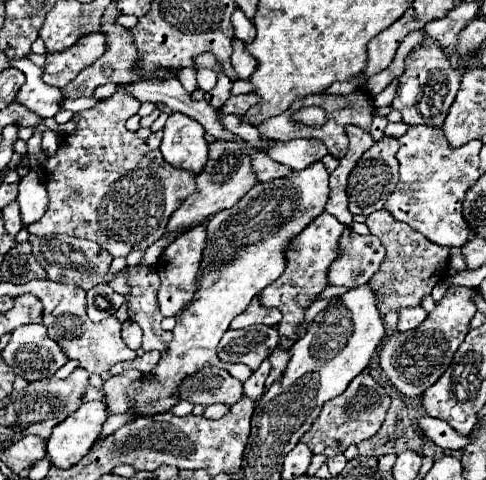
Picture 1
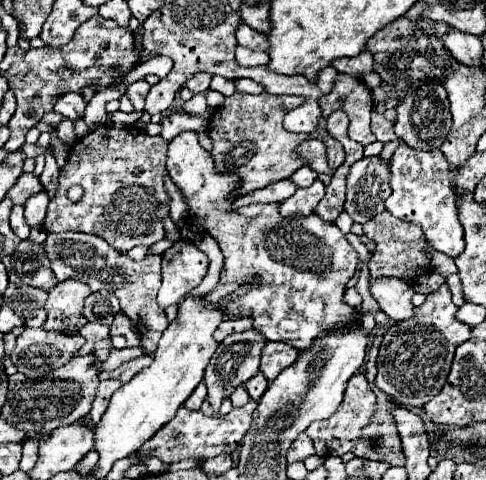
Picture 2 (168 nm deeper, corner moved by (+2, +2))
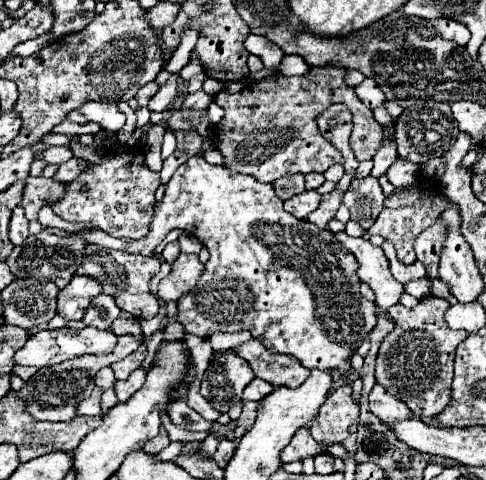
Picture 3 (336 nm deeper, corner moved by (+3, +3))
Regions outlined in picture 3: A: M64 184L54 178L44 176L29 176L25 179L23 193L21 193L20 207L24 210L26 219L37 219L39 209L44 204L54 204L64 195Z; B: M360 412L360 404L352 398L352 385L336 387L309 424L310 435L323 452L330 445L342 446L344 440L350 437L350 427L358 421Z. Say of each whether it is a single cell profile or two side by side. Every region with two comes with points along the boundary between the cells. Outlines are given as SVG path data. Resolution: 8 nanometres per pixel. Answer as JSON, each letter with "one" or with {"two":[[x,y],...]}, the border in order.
{"A":"one","B":"one"}

